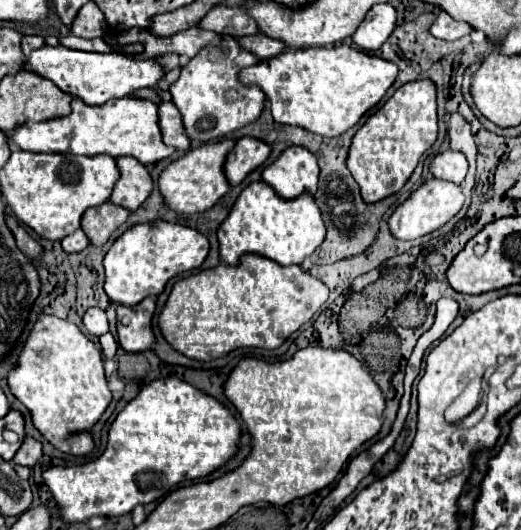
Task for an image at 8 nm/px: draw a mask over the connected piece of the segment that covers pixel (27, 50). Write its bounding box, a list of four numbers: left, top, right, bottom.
[21,36,45,56]

